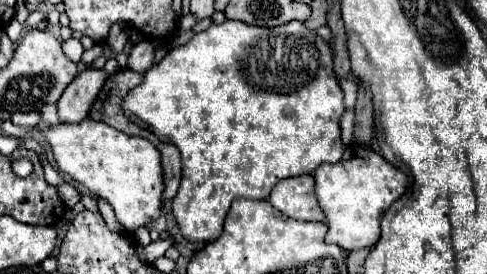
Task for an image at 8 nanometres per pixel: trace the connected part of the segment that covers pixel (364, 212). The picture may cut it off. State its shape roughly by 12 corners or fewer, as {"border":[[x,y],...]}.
{"border":[[351,148],[315,170],[325,242],[375,246],[407,174]]}

